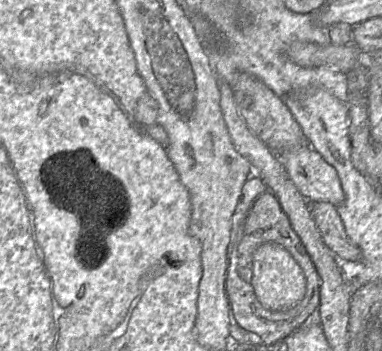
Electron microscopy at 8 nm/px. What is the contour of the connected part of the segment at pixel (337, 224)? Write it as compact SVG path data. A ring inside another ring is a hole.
M310 202L310 213L327 247L342 263L361 259L361 251L347 236L336 206L328 202Z

